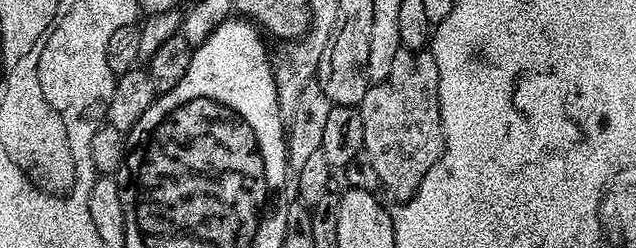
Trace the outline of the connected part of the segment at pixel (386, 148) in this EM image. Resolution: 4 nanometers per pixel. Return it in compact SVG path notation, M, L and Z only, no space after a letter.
M402 50L395 54L395 62L391 62L391 74L387 74L385 80L378 80L366 87L365 97L359 107L363 118L364 159L369 159L378 182L394 196L394 201L410 200L415 190L419 190L419 182L427 178L427 170L439 162L445 149L443 122L439 114L439 70L435 66L432 52Z

